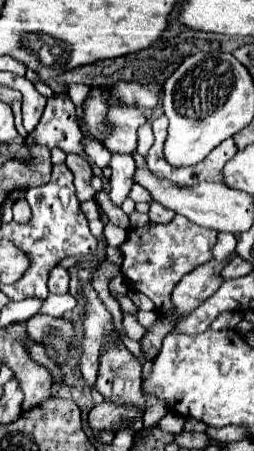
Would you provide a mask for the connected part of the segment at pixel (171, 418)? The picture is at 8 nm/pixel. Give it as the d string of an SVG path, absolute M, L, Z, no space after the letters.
M169 410L163 419L158 423L157 427L164 432L177 434L184 429L185 421L185 417Z

